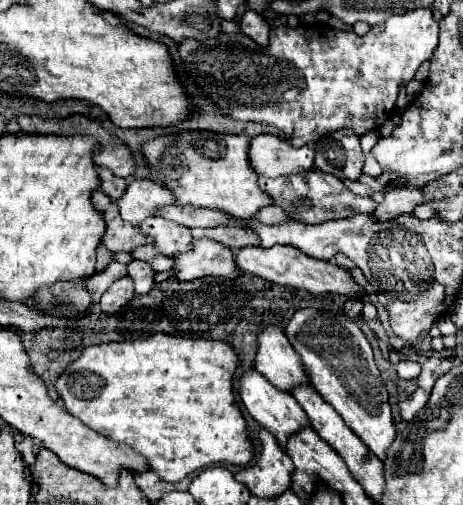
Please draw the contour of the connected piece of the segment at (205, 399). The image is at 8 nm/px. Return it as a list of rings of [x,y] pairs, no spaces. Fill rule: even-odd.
[[[155,333],[149,339],[99,343],[83,349],[83,355],[67,367],[57,381],[57,391],[65,409],[81,419],[89,429],[131,445],[141,453],[163,481],[181,481],[189,473],[219,463],[245,467],[255,451],[247,435],[247,425],[239,405],[235,407],[233,375],[241,365],[237,351],[225,341],[183,339]]]

